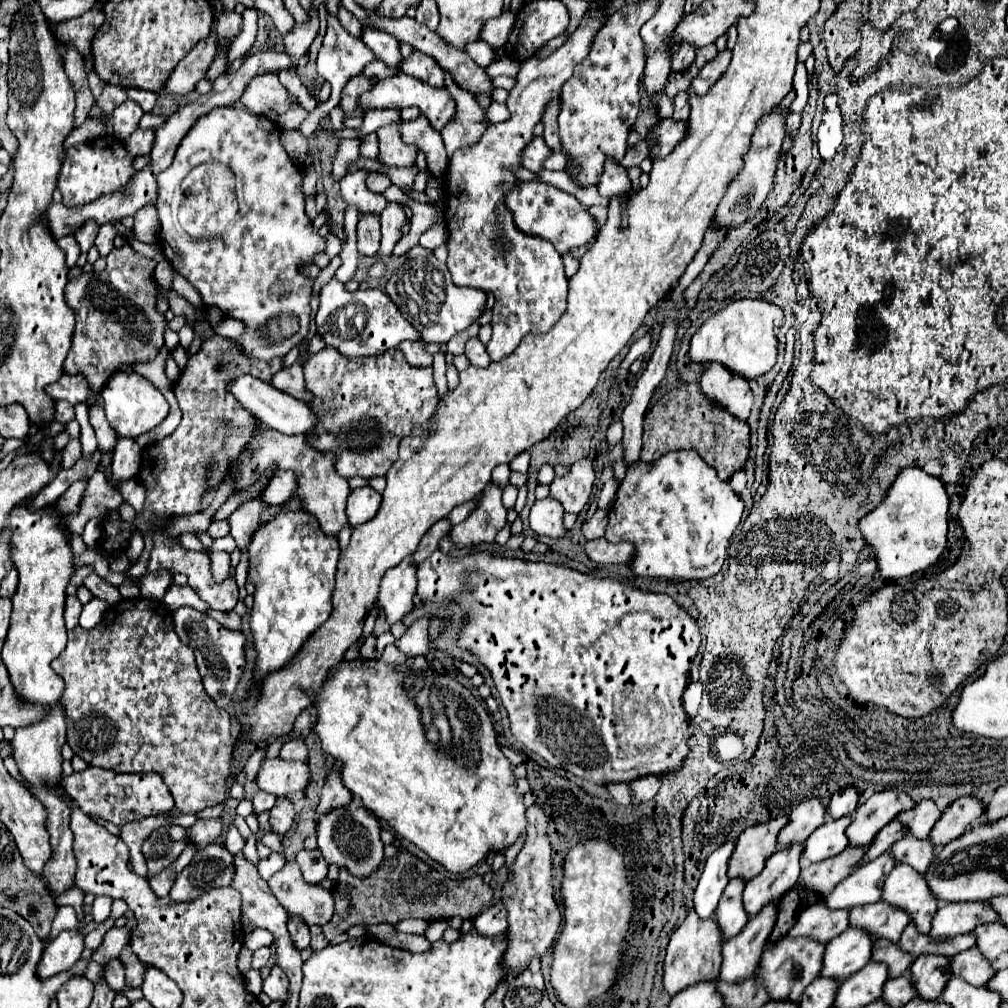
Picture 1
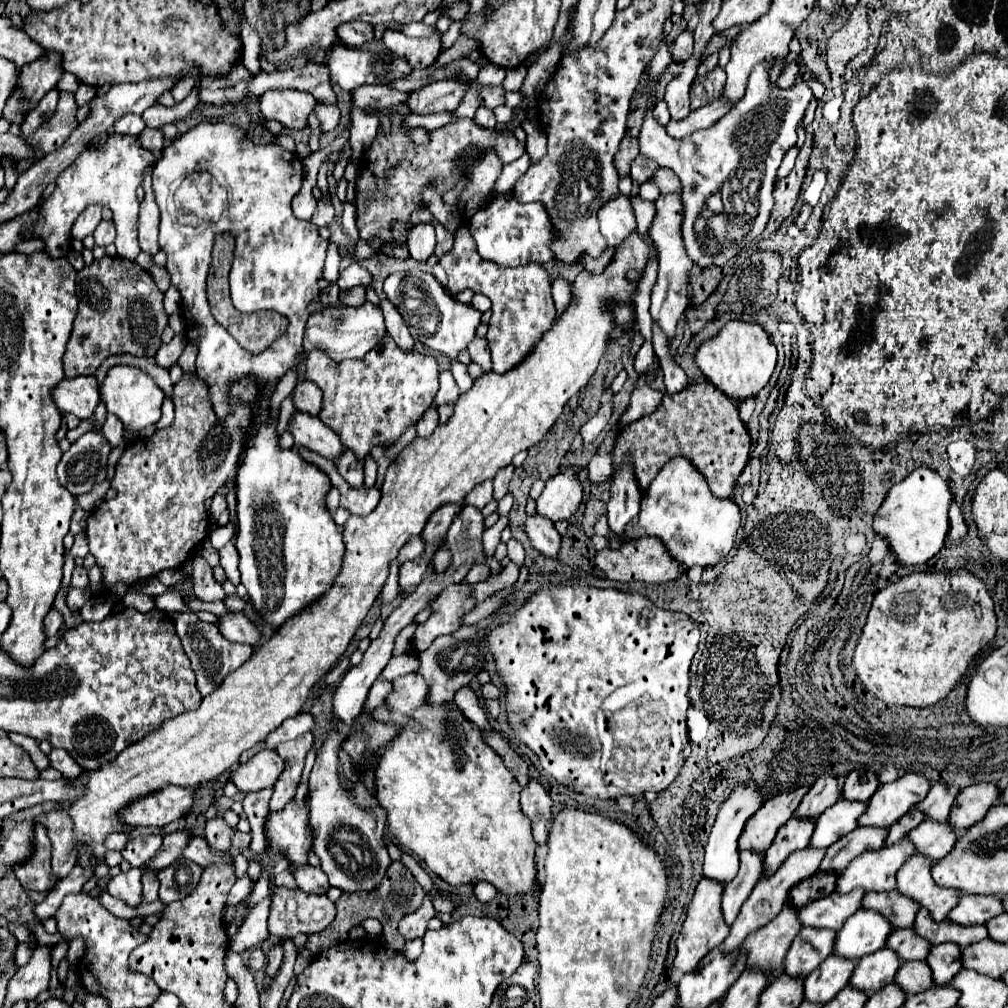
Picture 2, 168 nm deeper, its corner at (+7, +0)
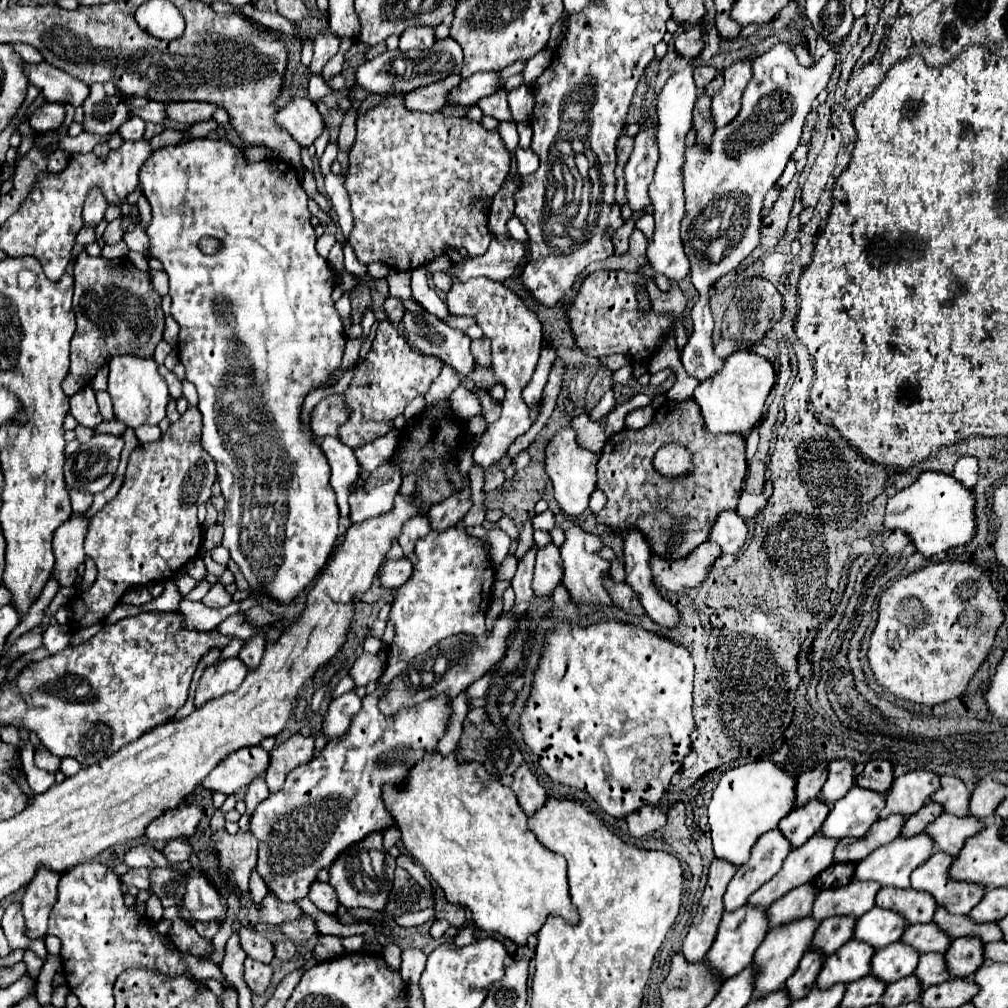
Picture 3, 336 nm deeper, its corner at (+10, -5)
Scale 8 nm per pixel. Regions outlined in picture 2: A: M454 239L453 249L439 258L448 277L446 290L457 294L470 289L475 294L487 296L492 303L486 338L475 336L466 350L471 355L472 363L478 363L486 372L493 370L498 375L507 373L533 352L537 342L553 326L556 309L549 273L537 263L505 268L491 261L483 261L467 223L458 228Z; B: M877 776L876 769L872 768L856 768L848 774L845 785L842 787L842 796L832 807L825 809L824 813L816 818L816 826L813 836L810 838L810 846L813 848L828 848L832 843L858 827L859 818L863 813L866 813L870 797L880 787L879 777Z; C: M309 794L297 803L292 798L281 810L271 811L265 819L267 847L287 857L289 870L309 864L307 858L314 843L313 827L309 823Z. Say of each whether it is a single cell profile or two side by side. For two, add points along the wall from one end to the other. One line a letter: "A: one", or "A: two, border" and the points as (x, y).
A: two, border (486, 338), (490, 350), (492, 369)
B: two, border (841, 796), (854, 800), (867, 802)
C: one

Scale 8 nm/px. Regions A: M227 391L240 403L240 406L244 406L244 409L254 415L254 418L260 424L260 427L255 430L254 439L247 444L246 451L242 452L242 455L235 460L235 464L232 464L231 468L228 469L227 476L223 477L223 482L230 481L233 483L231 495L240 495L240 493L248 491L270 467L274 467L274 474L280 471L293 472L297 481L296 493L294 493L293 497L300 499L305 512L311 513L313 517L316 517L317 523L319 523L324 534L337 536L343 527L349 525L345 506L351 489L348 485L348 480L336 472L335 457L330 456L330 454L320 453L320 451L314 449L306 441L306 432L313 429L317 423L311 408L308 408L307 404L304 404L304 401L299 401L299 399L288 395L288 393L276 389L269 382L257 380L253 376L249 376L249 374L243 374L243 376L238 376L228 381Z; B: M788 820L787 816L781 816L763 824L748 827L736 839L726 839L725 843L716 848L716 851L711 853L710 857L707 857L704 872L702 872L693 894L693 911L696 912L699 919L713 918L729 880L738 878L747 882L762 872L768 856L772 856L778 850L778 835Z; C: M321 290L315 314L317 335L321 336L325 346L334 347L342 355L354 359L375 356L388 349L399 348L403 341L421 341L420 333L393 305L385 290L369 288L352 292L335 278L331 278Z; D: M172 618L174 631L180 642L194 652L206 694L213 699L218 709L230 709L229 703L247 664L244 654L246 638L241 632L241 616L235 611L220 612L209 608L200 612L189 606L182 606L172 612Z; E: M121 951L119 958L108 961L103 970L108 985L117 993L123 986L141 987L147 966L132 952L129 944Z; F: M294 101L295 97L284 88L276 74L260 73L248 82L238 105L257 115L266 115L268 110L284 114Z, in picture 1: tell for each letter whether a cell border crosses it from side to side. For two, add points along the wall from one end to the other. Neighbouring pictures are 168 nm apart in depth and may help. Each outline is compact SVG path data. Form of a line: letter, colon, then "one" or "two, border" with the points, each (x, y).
A: two, border (260, 427), (273, 428), (290, 435), (304, 434)
B: two, border (735, 839), (726, 867), (729, 879)
C: one
D: two, border (204, 614), (226, 628), (240, 631)
E: two, border (120, 957), (124, 968), (125, 985)
F: one

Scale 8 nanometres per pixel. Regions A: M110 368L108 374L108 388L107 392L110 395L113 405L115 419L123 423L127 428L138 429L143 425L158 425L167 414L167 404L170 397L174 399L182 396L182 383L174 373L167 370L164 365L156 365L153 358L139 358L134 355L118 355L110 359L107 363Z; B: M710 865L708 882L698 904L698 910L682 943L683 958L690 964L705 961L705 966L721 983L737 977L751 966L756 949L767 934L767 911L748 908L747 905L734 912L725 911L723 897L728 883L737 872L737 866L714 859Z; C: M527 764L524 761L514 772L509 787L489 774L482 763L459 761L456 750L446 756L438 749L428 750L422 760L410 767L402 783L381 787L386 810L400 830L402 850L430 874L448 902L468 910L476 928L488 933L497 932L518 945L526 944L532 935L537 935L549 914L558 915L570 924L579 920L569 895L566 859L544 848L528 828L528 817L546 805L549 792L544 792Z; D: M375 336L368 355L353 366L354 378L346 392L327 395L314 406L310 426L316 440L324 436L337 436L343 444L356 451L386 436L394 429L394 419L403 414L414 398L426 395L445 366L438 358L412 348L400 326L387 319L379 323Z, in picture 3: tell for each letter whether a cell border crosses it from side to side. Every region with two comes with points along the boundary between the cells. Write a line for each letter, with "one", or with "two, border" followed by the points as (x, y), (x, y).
A: two, border (159, 365), (157, 371), (165, 382), (170, 396)
B: two, border (725, 911), (719, 921), (713, 942), (703, 957), (704, 960)
C: two, border (511, 787), (510, 789), (518, 805), (527, 817)
D: two, border (341, 394), (348, 410), (348, 415), (337, 428), (337, 435)

